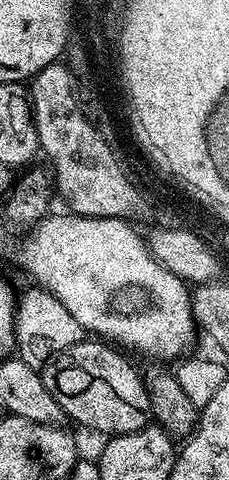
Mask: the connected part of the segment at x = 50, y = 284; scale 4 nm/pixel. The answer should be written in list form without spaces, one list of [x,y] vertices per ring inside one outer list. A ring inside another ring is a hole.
[[[71,211],[63,212],[57,217],[44,216],[33,224],[28,231],[32,233],[25,235],[16,253],[21,267],[36,280],[33,282],[39,288],[51,291],[89,334],[117,346],[125,345],[120,346],[125,350],[137,349],[152,357],[148,359],[160,363],[183,358],[198,334],[196,318],[192,315],[192,294],[186,282],[154,259],[145,238],[139,237],[128,226],[131,224],[127,220],[119,217],[77,217]]]

